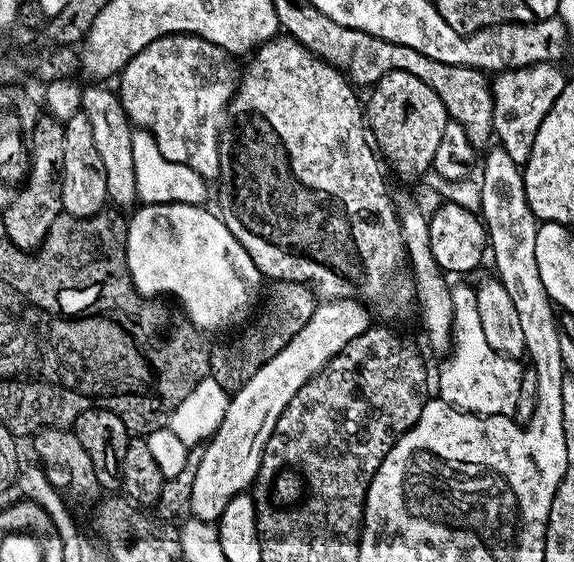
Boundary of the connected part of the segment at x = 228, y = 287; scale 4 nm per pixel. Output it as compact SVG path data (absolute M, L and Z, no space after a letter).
M146 204L138 207L138 209L138 212L133 217L130 215L127 220L125 253L127 254L129 273L133 279L133 287L137 289L139 295L142 298L169 298L165 296L174 296L178 300L176 303L180 305L185 315L189 317L189 320L205 334L210 334L209 332L215 331L216 328L234 327L233 329L236 329L238 326L244 325L254 315L255 309L258 307L259 297L263 292L263 284L261 288L263 277L259 269L255 266L255 262L251 262L251 254L233 237L231 230L227 230L227 226L221 221L220 215L216 211L208 212L208 207L200 204Z

